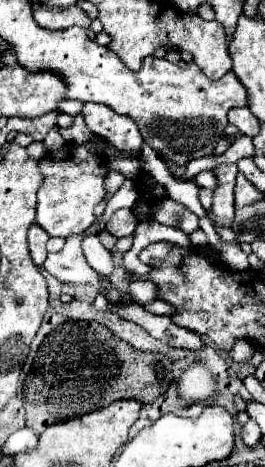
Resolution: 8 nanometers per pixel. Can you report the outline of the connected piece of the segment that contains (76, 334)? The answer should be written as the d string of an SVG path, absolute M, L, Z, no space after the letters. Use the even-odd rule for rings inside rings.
M51 299L43 323L31 343L31 369L23 383L27 427L41 433L47 425L79 417L117 399L153 403L173 381L171 359L159 353L145 353L113 335L97 321L71 321L69 303Z

